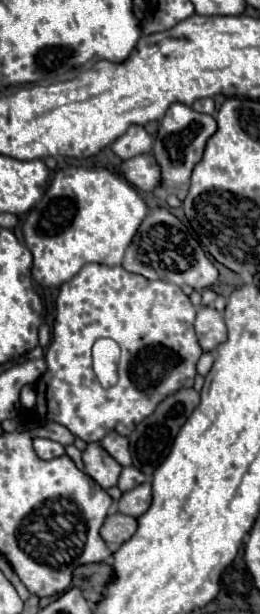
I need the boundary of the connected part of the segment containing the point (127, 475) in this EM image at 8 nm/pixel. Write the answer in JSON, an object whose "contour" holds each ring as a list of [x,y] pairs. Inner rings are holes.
{"contour":[[[123,467],[121,475],[119,475],[119,483],[117,483],[117,487],[119,487],[121,491],[129,491],[129,489],[137,487],[141,481],[145,481],[145,475],[143,475],[139,469]]]}

